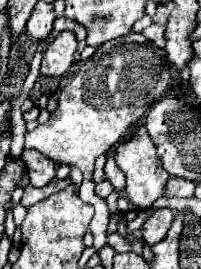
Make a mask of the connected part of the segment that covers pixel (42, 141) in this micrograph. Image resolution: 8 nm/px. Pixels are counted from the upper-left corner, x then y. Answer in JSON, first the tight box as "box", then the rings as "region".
{"box":[25,33,169,249],"region":[[[129,33],[121,39],[103,43],[91,59],[87,59],[81,69],[73,75],[71,83],[63,87],[59,95],[59,105],[51,113],[45,125],[25,135],[25,149],[37,149],[45,157],[59,161],[63,165],[77,165],[83,171],[83,183],[79,188],[81,200],[95,209],[91,219],[93,247],[99,249],[107,243],[109,207],[105,199],[95,193],[93,165],[99,155],[107,155],[125,135],[133,131],[139,119],[147,113],[149,105],[157,103],[169,89],[169,61],[161,47],[153,47],[143,39],[143,33]]]}

